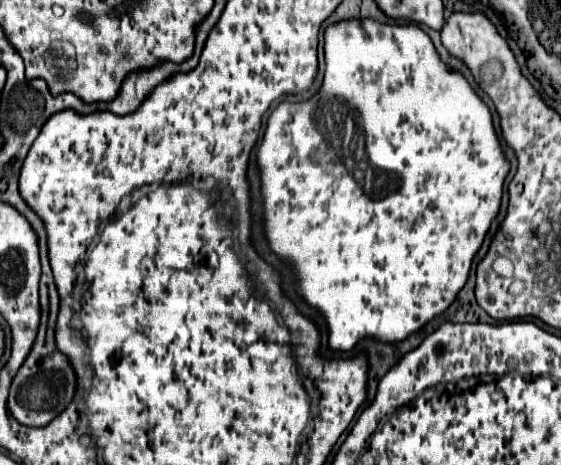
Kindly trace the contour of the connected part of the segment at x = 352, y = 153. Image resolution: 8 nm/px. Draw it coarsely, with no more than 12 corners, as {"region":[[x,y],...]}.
{"region":[[419,26],[325,28],[257,148],[329,350],[467,284],[511,162]]}

